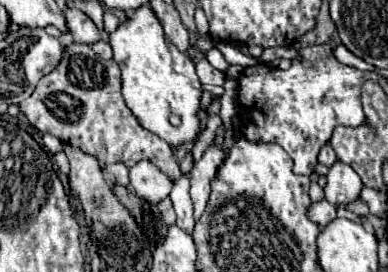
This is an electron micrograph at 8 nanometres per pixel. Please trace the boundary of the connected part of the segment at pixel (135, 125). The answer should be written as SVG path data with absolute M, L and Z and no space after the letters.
M72 42L64 48L62 62L44 78L40 78L36 90L28 100L22 102L22 112L28 118L28 122L38 128L42 134L54 134L62 142L80 148L86 154L92 154L98 158L100 164L112 164L112 162L122 162L128 168L138 164L140 160L150 160L154 162L172 182L180 178L180 166L174 158L174 152L168 142L164 142L160 136L152 134L144 126L140 126L138 118L130 112L126 106L122 94L120 94L120 68L114 60L102 60L98 54L88 44L78 44Z

